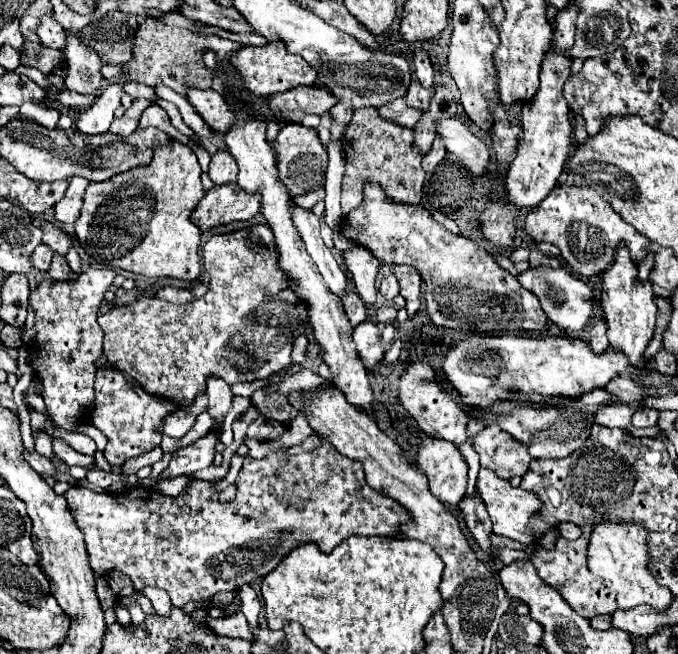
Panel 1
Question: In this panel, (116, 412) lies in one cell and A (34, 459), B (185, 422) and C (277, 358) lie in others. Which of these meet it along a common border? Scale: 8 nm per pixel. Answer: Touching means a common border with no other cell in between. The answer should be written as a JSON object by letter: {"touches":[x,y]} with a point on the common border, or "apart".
{"A":"apart","B":{"touches":[164,418]},"C":{"touches":[135,382]}}

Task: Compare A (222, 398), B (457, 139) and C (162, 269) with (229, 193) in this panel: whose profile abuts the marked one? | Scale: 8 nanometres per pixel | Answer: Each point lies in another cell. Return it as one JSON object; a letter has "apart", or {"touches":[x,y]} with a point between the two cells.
{"A":"apart","B":"apart","C":{"touches":[192,212]}}

